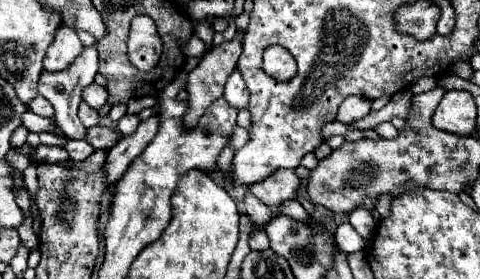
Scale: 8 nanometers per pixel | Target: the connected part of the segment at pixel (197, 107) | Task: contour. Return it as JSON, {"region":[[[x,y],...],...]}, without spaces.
{"region":[[[243,32],[229,42],[223,42],[211,48],[201,62],[189,72],[189,110],[183,116],[183,124],[187,128],[197,126],[197,120],[203,116],[207,106],[223,96],[223,86],[229,74],[237,68],[237,60],[243,50]]]}

